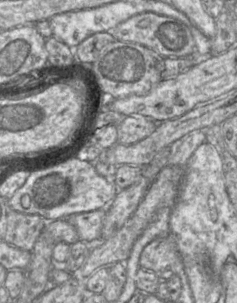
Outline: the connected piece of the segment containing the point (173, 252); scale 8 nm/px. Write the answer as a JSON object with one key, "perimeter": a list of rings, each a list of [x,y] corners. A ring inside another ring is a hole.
{"perimeter":[[[171,233],[148,243],[140,255],[139,265],[155,273],[161,280],[172,276],[187,278],[181,254]]]}

